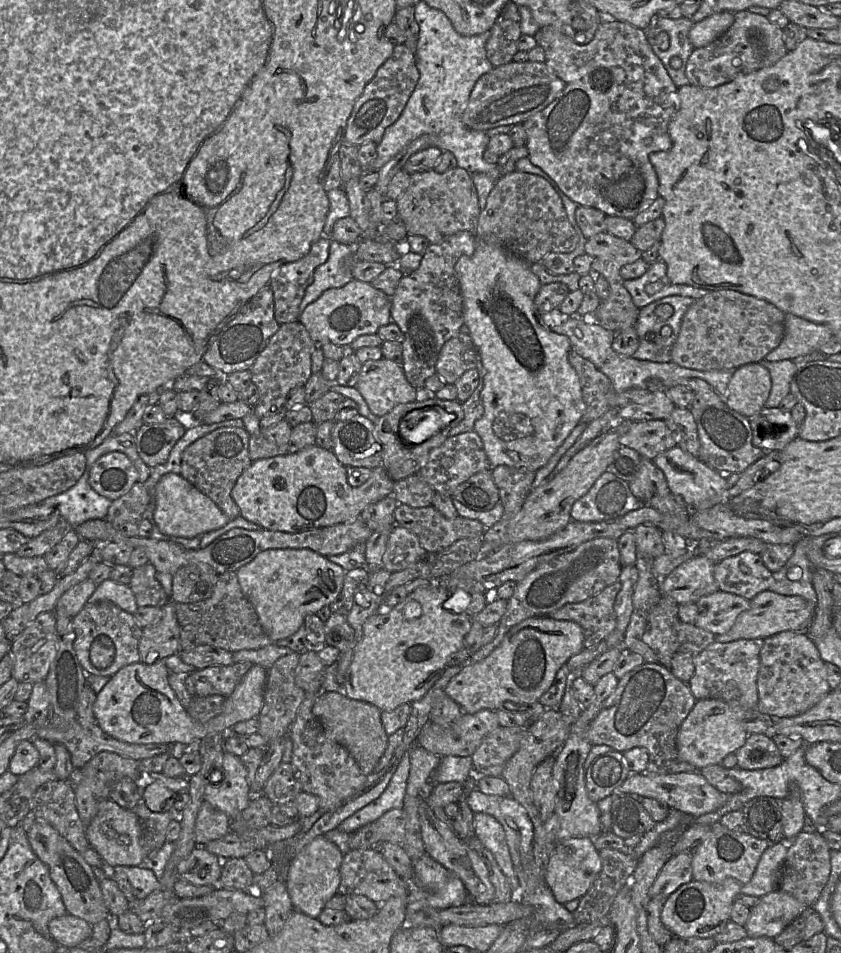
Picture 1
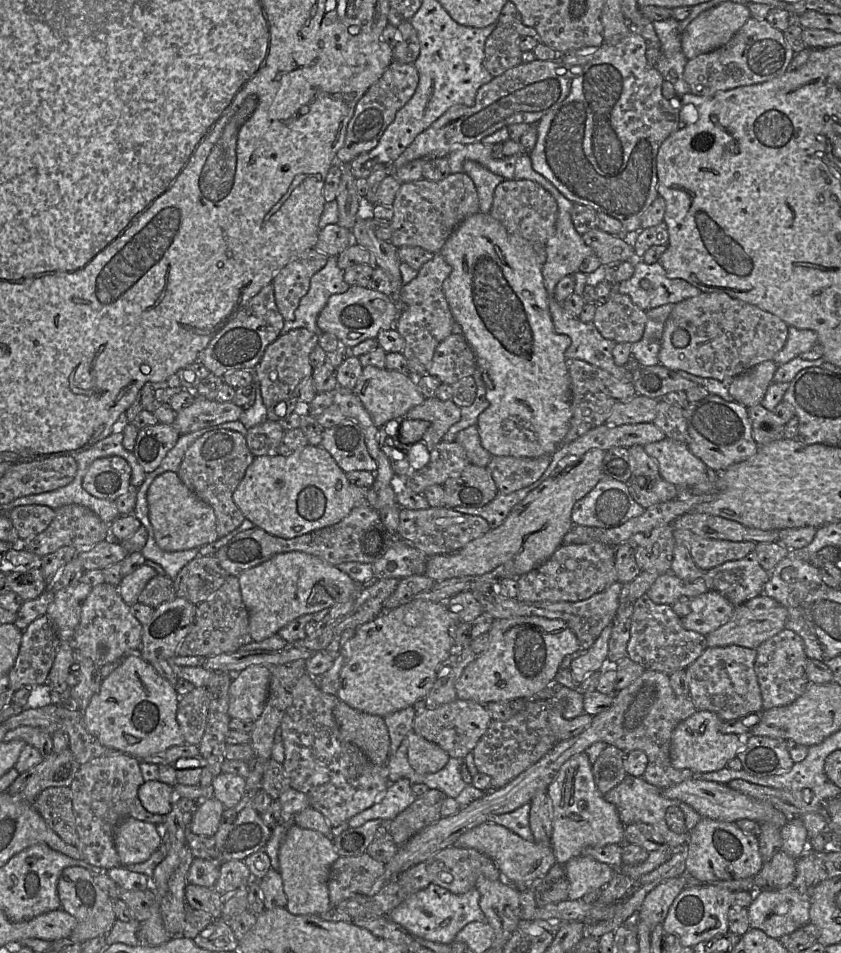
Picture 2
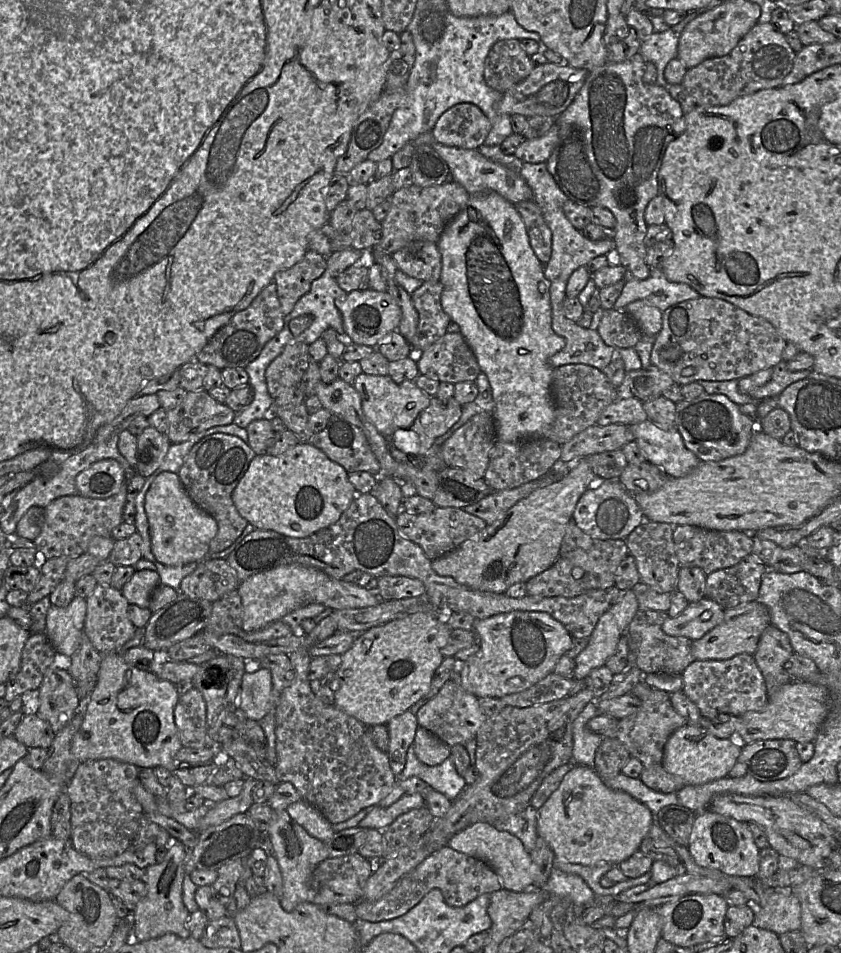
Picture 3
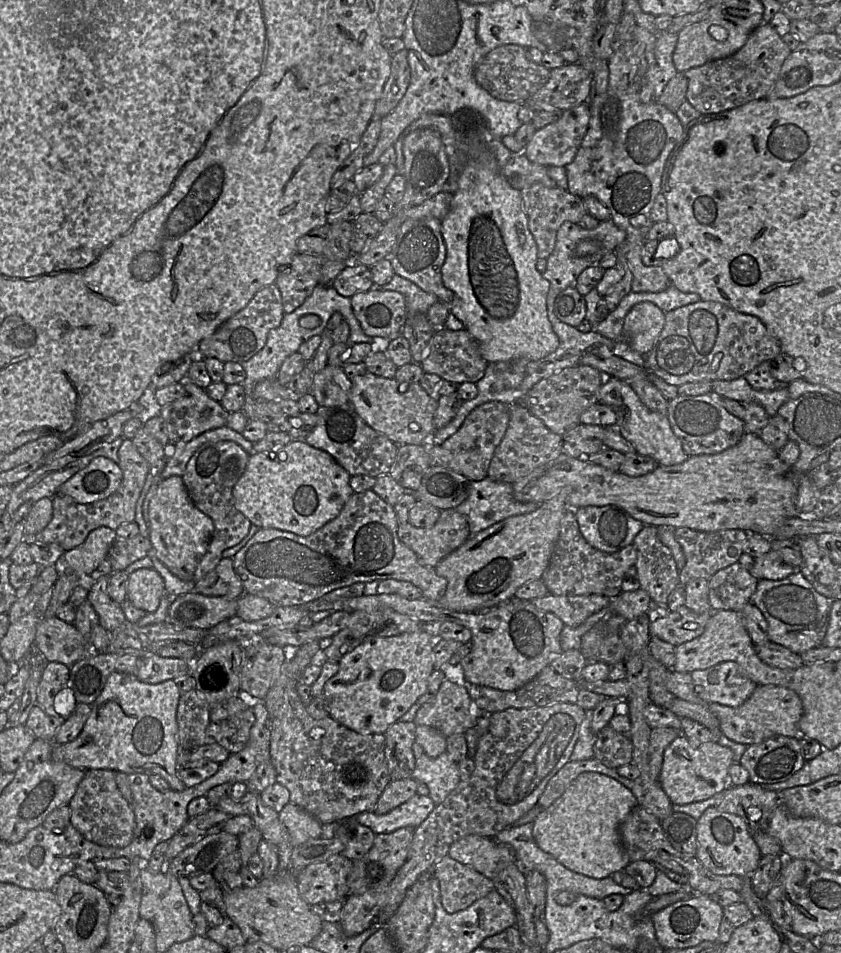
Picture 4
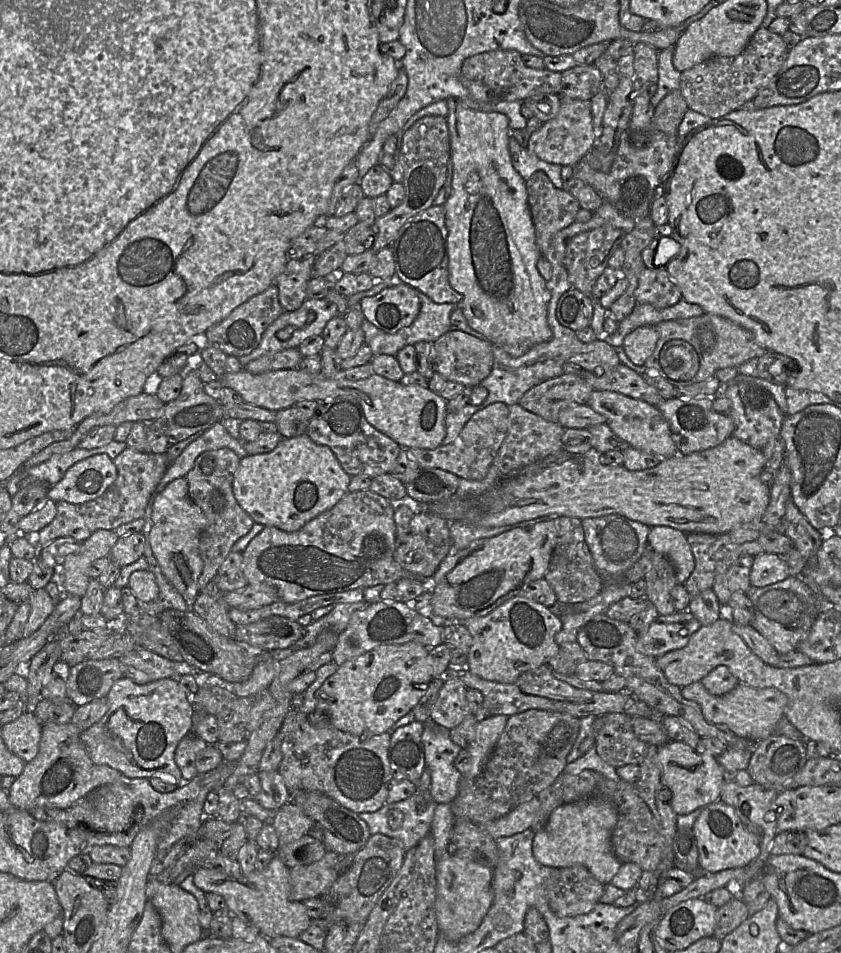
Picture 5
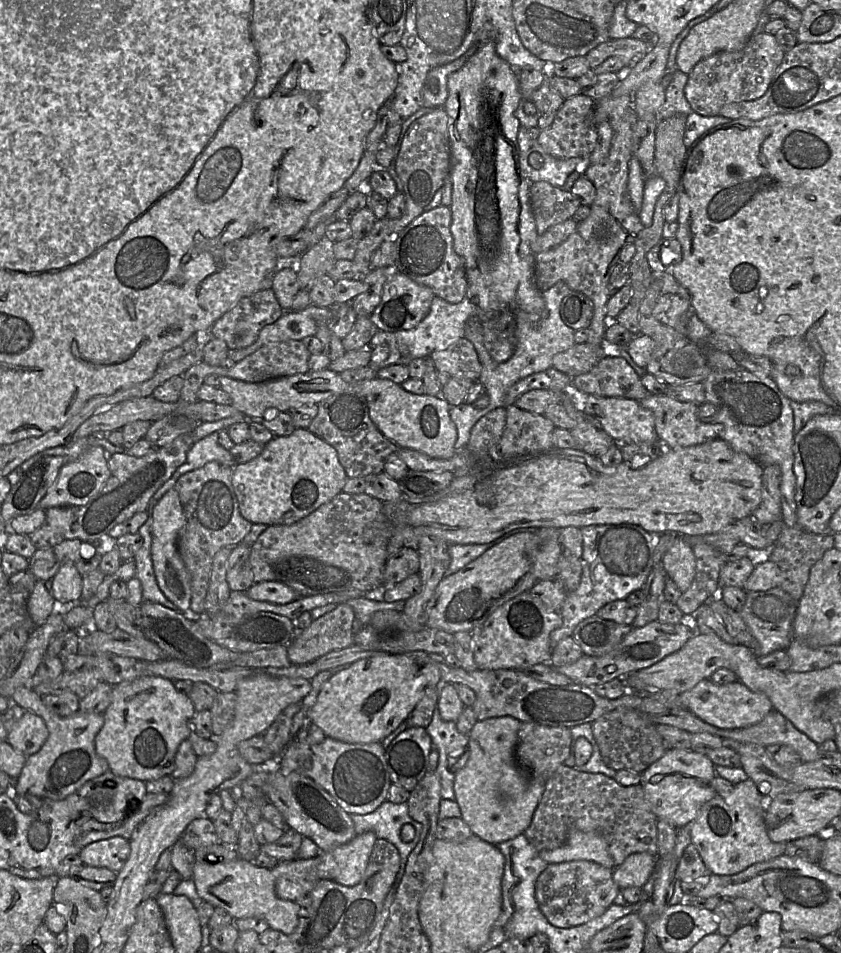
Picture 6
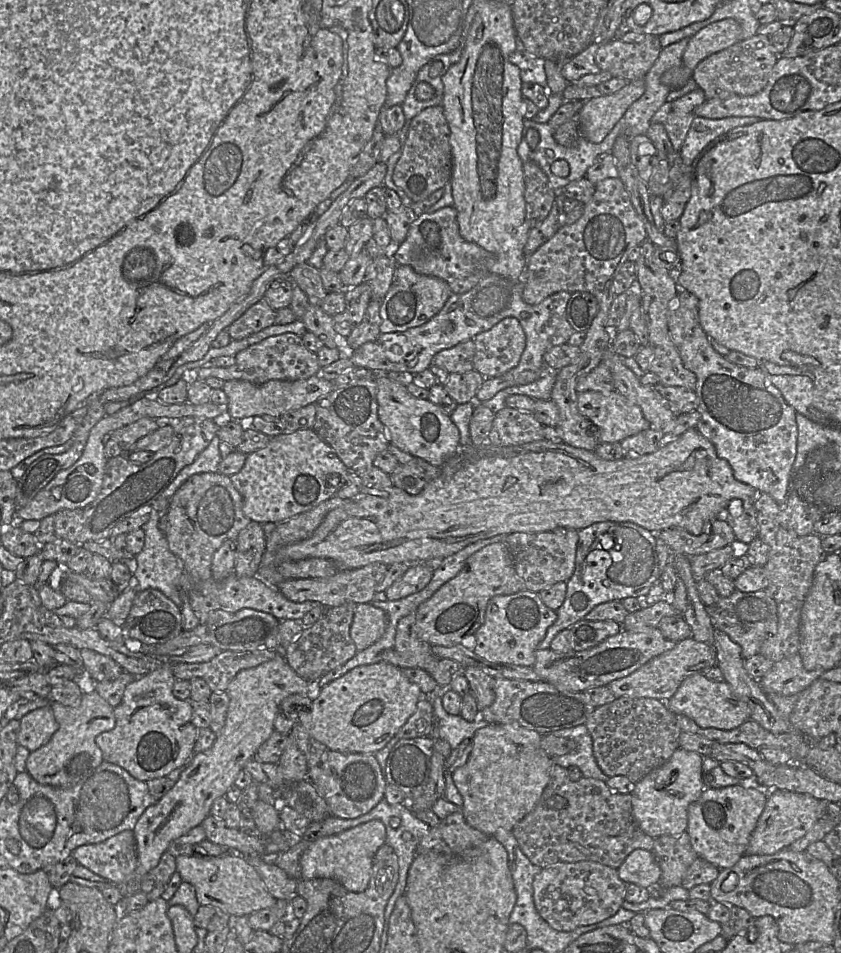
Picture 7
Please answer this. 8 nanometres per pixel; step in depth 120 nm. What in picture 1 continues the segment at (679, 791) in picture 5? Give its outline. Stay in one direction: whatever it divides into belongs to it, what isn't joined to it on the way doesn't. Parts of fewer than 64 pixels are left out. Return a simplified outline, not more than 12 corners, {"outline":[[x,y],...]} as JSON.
{"outline":[[696,700],[678,729],[679,758],[697,770],[745,744],[753,710]]}

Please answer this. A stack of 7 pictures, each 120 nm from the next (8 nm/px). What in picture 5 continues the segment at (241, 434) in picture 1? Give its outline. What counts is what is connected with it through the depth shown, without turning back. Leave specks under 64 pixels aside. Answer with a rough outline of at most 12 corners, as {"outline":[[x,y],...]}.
{"outline":[[205,451],[185,476],[207,518],[199,591],[255,523],[232,484],[241,458]]}

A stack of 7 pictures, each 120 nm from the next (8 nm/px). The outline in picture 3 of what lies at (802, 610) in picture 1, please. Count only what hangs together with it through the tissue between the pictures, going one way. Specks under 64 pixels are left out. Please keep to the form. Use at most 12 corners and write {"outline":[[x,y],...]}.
{"outline":[[758,600],[725,609],[695,660],[754,655],[771,624]]}

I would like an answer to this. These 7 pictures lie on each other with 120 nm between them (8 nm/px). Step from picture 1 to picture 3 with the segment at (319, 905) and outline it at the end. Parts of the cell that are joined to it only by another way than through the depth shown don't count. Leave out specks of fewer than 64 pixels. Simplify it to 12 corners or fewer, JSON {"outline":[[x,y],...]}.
{"outline":[[274,810],[267,835],[283,880],[281,907],[314,903],[325,843]]}

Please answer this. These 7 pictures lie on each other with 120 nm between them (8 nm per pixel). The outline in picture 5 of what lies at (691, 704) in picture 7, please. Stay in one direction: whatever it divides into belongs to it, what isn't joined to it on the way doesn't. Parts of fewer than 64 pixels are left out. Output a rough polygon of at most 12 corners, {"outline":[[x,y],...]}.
{"outline":[[739,684],[714,696],[681,688],[704,717],[758,743],[776,734],[785,694]]}

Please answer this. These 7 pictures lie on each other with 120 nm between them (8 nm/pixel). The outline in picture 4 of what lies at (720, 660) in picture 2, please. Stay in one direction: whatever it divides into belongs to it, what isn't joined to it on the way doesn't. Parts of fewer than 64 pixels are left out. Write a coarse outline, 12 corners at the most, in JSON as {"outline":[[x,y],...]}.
{"outline":[[733,661],[691,673],[707,703],[741,706],[757,684]]}

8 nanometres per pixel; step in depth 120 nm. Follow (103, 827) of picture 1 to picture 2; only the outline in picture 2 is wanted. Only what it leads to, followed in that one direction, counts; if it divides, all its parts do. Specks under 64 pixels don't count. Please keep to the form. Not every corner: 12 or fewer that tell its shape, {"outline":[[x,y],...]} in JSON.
{"outline":[[130,815],[114,830],[120,865],[143,863],[162,842]]}

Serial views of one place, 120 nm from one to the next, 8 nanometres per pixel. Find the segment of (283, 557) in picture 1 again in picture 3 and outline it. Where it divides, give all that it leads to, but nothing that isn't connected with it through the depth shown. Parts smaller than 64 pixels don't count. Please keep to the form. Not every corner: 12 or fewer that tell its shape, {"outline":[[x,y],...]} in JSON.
{"outline":[[298,563],[239,583],[242,629],[311,603],[339,610],[382,602],[365,587]]}

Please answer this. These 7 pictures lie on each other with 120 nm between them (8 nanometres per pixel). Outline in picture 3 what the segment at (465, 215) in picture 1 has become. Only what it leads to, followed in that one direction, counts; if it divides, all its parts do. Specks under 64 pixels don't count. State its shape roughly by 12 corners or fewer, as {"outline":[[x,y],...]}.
{"outline":[[454,180],[395,191],[371,252],[438,243],[467,205]]}

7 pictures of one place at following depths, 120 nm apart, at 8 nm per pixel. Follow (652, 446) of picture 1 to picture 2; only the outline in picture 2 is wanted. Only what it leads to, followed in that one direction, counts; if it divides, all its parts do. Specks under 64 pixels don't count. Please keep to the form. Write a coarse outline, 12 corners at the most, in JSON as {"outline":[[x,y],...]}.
{"outline":[[653,422],[605,423],[569,443],[571,456],[592,449],[645,446],[664,438]]}

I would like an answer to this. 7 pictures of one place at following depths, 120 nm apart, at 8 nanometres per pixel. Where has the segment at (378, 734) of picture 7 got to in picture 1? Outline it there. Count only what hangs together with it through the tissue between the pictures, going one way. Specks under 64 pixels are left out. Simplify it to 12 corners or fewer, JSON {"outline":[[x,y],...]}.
{"outline":[[419,587],[362,626],[345,696],[425,696],[464,647],[465,612]]}

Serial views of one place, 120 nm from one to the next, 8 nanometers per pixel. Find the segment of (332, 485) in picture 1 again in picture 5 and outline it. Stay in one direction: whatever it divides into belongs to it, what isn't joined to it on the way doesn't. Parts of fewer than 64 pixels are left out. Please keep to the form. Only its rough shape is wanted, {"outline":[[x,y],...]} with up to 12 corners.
{"outline":[[304,433],[241,458],[232,486],[255,523],[293,532],[351,476]]}

